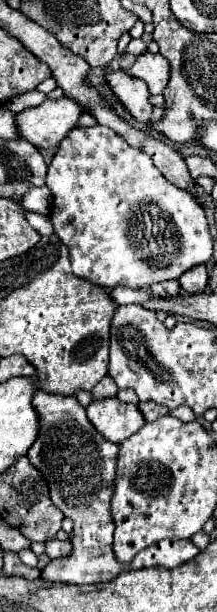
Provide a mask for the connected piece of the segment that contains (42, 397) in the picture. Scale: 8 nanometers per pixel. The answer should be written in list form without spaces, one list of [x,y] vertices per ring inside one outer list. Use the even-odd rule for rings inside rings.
[[[37,390],[33,396],[33,408],[39,416],[39,436],[29,448],[27,458],[43,474],[49,484],[53,504],[75,522],[73,528],[73,552],[67,558],[51,560],[43,570],[41,578],[63,584],[99,584],[111,582],[115,576],[127,570],[141,568],[175,568],[183,562],[193,560],[199,548],[191,540],[159,540],[151,548],[145,548],[131,560],[131,564],[119,564],[113,554],[113,530],[111,522],[111,496],[115,482],[115,466],[119,456],[119,446],[107,442],[87,420],[85,408],[75,396],[55,396]]]

